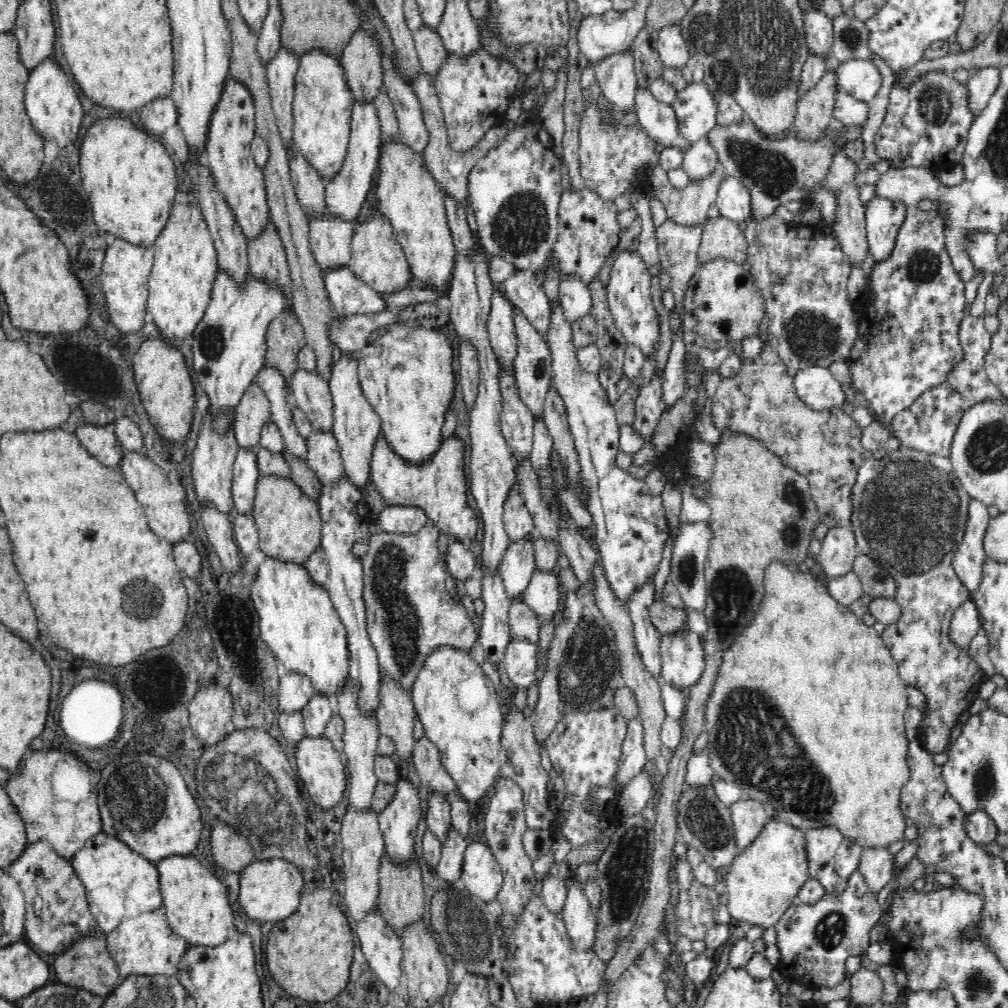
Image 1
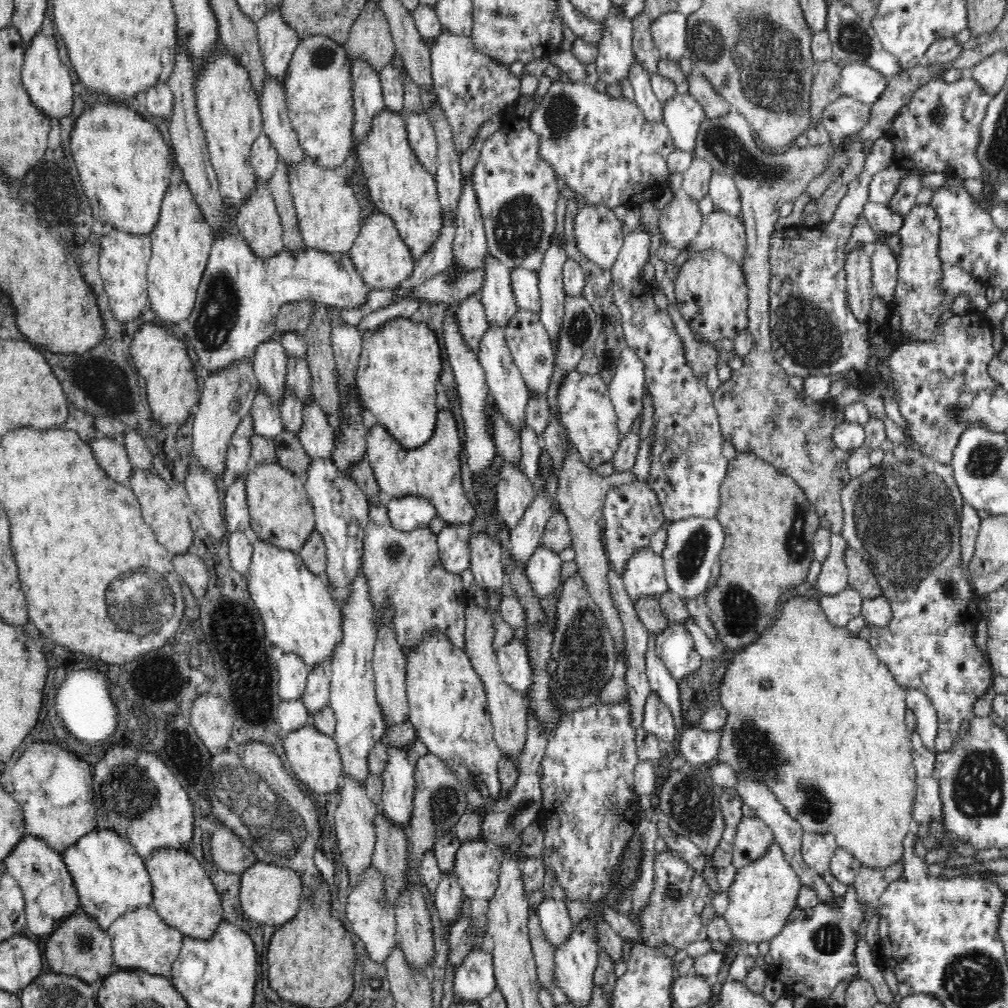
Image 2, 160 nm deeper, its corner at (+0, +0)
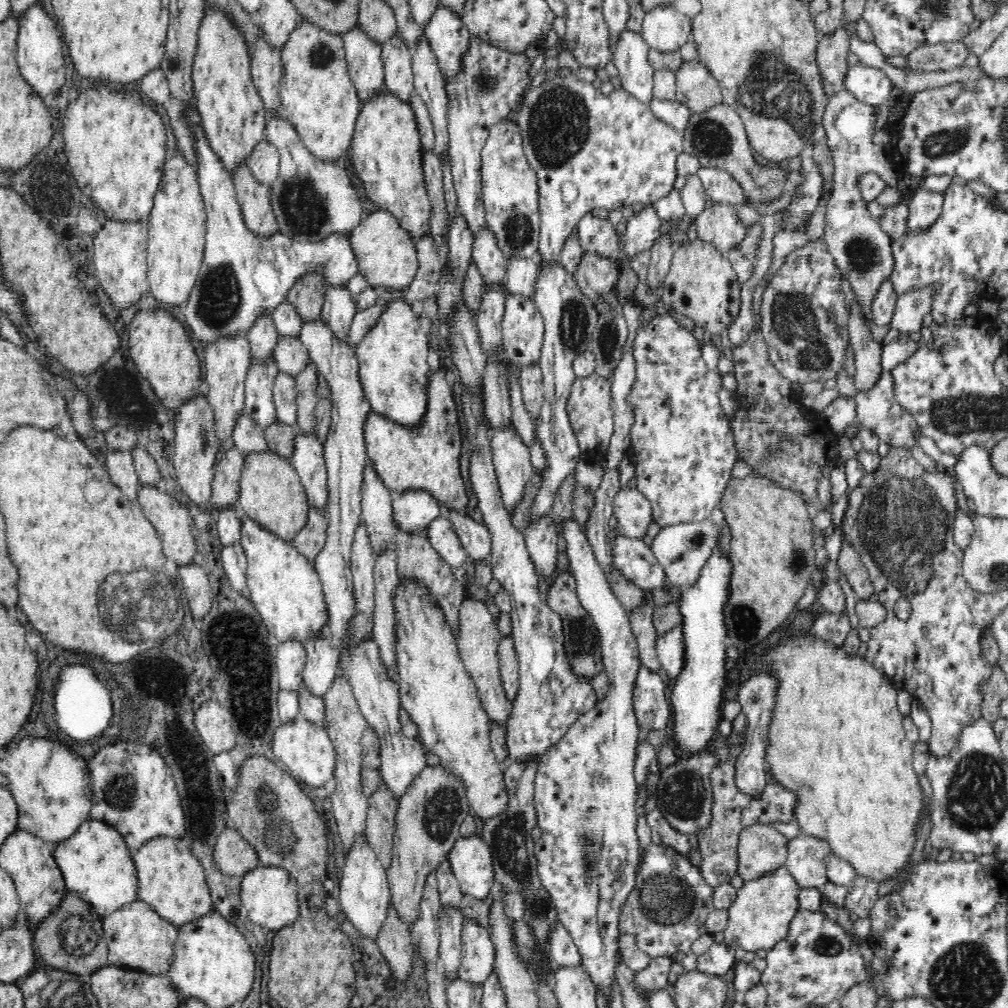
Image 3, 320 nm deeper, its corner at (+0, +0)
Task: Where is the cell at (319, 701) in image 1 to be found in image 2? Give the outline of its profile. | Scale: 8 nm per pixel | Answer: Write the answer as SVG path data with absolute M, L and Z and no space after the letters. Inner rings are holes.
M330 664L312 667L306 680L306 688L301 696L301 701L308 709L310 718L314 712L328 706L330 702Z

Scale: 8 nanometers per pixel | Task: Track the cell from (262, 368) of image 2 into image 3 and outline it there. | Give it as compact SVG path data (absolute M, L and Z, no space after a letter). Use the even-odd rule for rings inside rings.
M272 313L267 318L262 314L252 327L246 332L251 348L251 356L254 358L268 358L273 356L276 342L278 342L279 332L276 330Z

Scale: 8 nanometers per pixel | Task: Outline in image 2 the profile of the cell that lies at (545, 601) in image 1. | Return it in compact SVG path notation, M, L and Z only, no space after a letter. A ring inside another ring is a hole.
M540 544L534 554L526 562L525 571L530 579L532 589L540 600L550 596L560 588L560 565L563 561L558 552Z

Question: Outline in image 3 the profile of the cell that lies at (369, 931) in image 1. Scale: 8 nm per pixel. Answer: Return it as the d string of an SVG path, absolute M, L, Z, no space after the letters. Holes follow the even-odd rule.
M362 832L360 838L353 843L353 846L344 855L344 867L340 880L339 899L342 912L346 916L346 922L351 923L363 935L376 939L382 924L391 906L391 892L387 879L387 869L378 860L376 853L369 845L367 838Z

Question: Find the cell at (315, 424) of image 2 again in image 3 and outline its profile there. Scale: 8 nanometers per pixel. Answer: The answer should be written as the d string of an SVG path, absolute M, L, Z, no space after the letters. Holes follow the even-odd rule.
M311 359L295 378L297 390L297 422L299 431L314 433L314 408L318 403L316 389L318 388L320 373L315 362Z

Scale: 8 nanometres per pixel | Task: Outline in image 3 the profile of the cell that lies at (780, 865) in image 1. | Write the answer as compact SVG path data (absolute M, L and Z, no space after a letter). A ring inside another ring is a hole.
M781 866L763 877L744 882L737 890L734 902L728 909L729 919L723 930L725 943L735 945L746 952L774 948L786 938L794 915L799 911L799 890L795 879L788 869Z

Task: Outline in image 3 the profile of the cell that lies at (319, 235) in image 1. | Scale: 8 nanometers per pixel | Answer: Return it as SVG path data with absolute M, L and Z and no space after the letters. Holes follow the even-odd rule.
M267 112L266 118L264 141L278 150L280 159L278 177L270 185L270 207L279 232L306 242L316 242L334 234L350 235L361 223L360 212L369 206L356 195L343 165L311 154L290 121L279 112L278 115Z

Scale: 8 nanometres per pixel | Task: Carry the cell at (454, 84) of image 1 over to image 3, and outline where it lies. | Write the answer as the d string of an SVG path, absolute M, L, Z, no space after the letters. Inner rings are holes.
M436 6L432 18L423 26L435 58L446 82L464 66L464 54L469 48L469 30L460 15L451 8Z

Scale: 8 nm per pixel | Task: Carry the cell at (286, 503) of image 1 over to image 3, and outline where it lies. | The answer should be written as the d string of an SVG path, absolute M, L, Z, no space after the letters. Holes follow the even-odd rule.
M267 449L244 456L237 506L241 513L255 520L260 527L273 532L278 538L292 541L305 527L310 504L291 459Z

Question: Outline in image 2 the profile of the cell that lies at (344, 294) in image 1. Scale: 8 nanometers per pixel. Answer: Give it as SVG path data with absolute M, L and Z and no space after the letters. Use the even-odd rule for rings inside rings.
M229 203L224 205L228 230L220 238L213 239L193 310L179 326L207 374L224 370L230 363L242 359L252 363L256 348L265 340L276 337L275 316L283 304L312 300L340 309L364 307L370 288L349 255L330 255L308 246L297 254L283 248L269 259L259 259L240 234L236 224L238 207Z

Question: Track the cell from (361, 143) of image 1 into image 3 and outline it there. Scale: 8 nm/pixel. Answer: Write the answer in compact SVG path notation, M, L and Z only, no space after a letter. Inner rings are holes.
M358 25L341 34L347 67L361 104L380 94L385 86L381 44L371 39Z

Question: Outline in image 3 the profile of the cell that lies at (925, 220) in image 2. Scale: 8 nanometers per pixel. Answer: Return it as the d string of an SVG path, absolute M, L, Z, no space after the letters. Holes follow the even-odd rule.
M918 189L909 202L907 230L912 234L928 230L940 216L943 200L943 193Z

